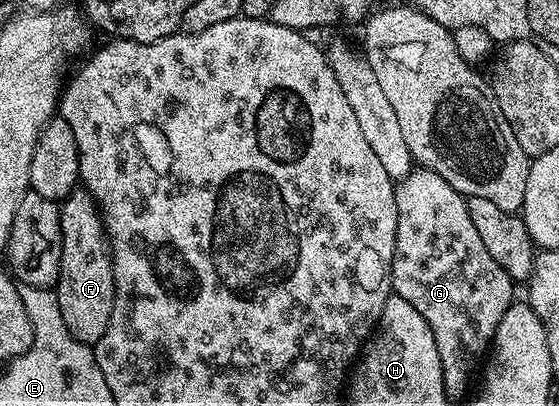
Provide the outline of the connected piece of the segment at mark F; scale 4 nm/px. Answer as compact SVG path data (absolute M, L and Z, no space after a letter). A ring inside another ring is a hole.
M76 189L59 203L59 224L61 225L61 269L59 282L53 290L61 305L61 317L65 321L65 329L77 337L77 341L94 345L109 329L109 317L113 313L115 300L115 282L113 281L113 265L111 249L106 231L103 230L103 217L98 203L85 189Z

